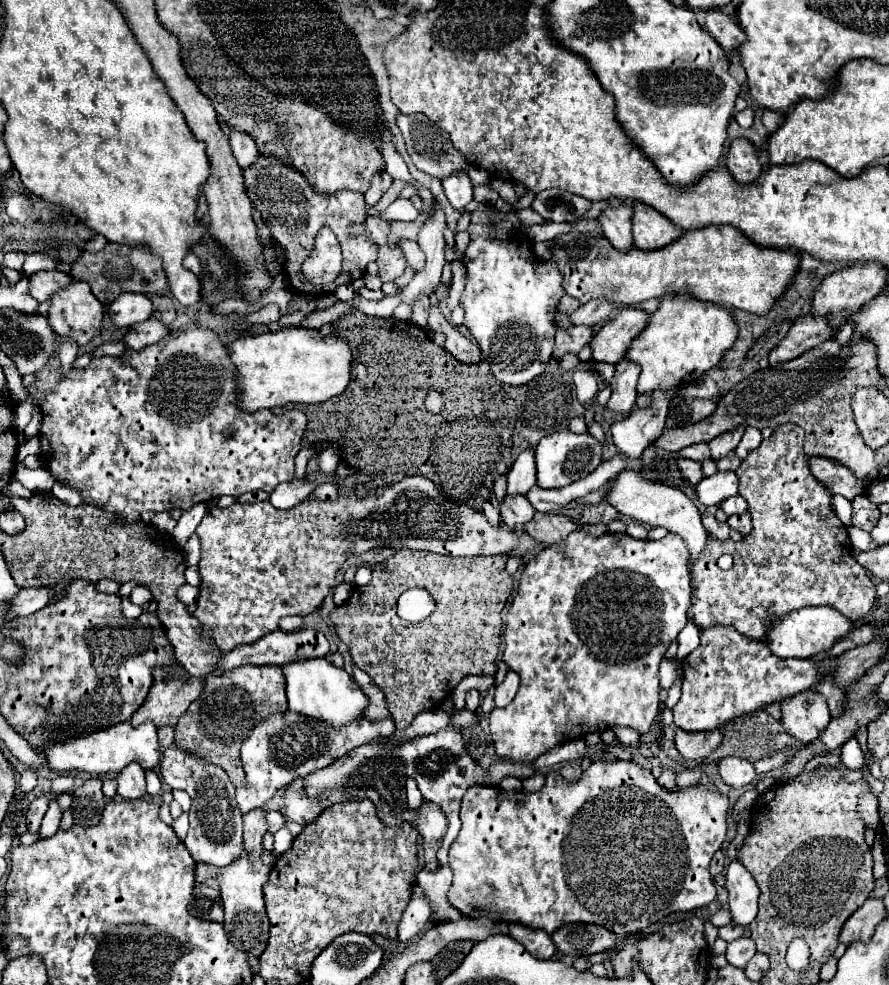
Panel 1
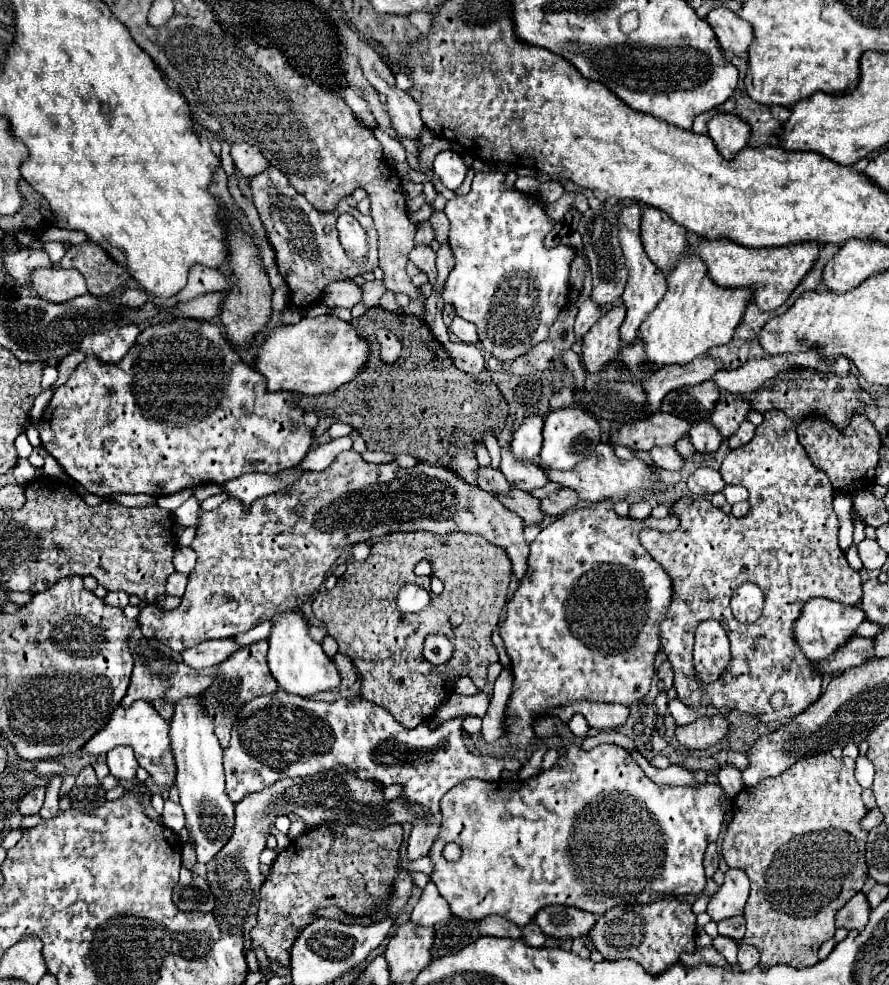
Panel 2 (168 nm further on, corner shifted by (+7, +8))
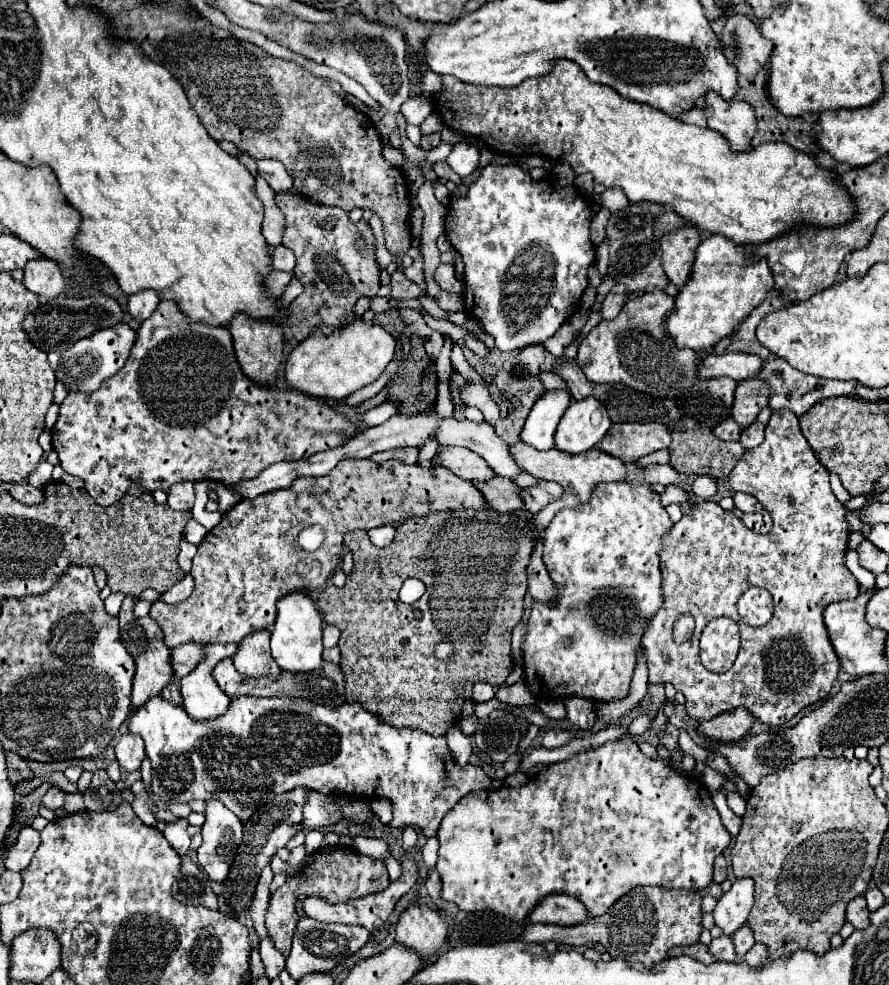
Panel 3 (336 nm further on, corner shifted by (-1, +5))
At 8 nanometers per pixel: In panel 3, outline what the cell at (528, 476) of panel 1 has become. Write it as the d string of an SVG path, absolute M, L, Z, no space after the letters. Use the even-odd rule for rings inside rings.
M545 391L543 397L533 405L523 425L521 441L539 451L549 451L553 447L557 423L565 409L569 407L569 403L571 397L565 391Z

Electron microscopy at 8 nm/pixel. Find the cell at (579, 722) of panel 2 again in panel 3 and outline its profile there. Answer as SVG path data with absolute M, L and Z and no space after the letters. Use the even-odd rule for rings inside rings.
M563 699L567 707L567 719L575 729L589 731L595 725L595 715L593 715L593 701L589 699Z

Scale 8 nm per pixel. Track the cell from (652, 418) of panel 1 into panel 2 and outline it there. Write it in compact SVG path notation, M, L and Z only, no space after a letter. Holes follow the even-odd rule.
M701 356L689 364L669 364L651 372L651 378L643 382L645 394L649 398L649 412L655 412L661 406L661 400L667 392L681 386L695 386L705 380L711 380L717 370L723 370L721 360L711 356Z

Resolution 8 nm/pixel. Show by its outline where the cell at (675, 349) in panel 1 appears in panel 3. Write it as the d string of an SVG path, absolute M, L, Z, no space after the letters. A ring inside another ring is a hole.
M711 235L709 239L705 239L697 247L693 271L691 271L685 287L679 289L679 293L675 297L675 307L667 317L667 331L675 339L675 345L679 349L693 349L695 353L701 353L701 351L707 353L721 339L733 335L737 325L741 325L741 321L745 321L749 317L749 313L759 303L763 303L769 289L773 289L773 275L771 275L771 269L769 269L765 259L755 261L755 259L751 259L743 253L743 247L739 247L735 243L729 243L721 235Z

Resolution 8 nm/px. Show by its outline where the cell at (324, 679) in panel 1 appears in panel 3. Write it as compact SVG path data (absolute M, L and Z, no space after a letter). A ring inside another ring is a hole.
M293 593L277 603L277 621L271 633L271 655L289 673L311 673L323 667L323 619L307 593Z

